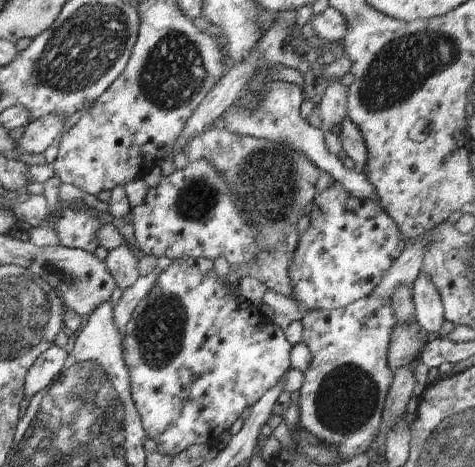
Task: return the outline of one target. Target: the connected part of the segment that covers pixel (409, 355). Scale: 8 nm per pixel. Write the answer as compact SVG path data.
M397 324L390 335L387 362L394 371L417 359L425 343L425 334L415 324Z

